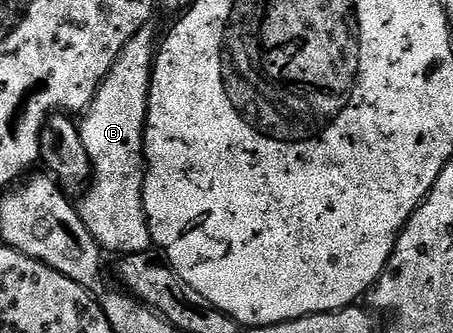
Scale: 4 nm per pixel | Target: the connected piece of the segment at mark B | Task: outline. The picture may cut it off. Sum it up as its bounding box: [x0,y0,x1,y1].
[78,26,158,256]

